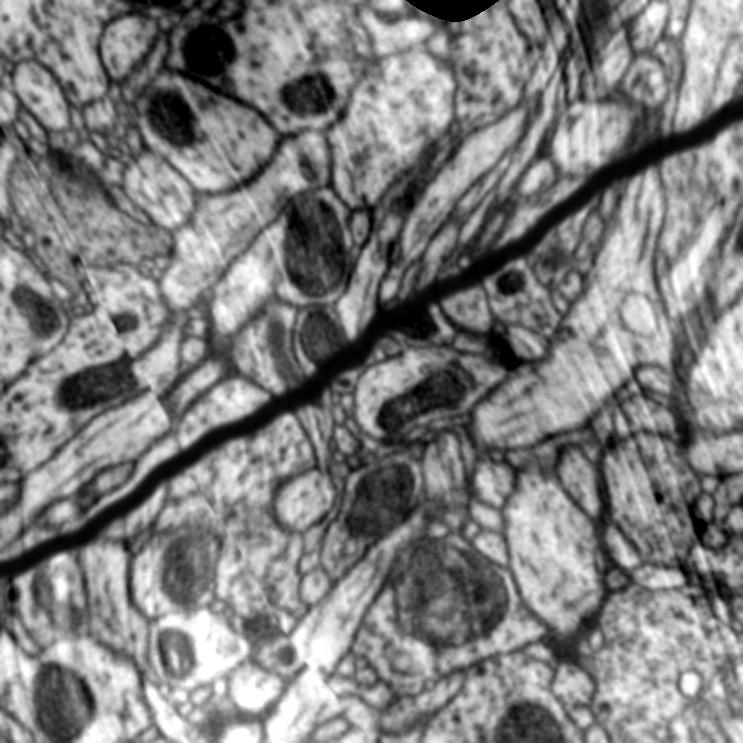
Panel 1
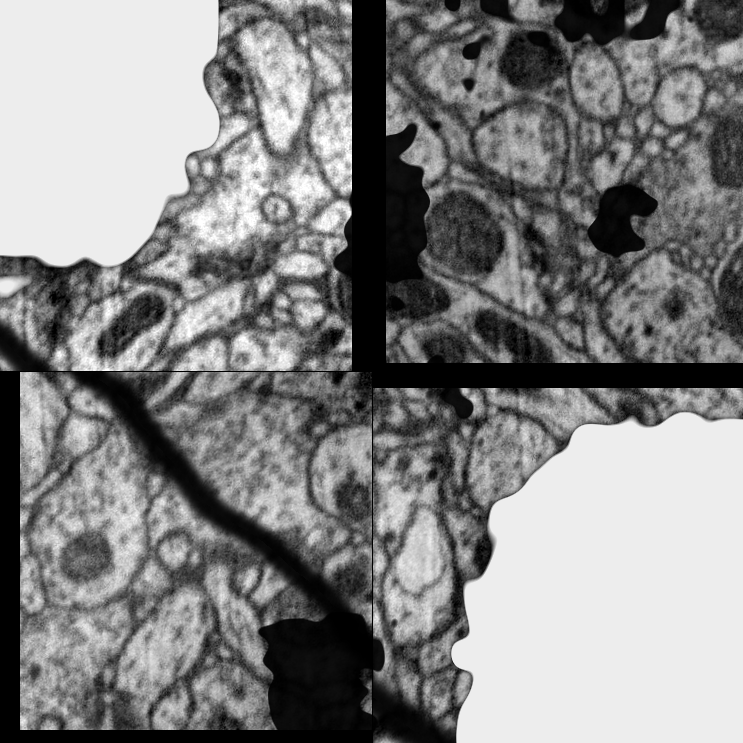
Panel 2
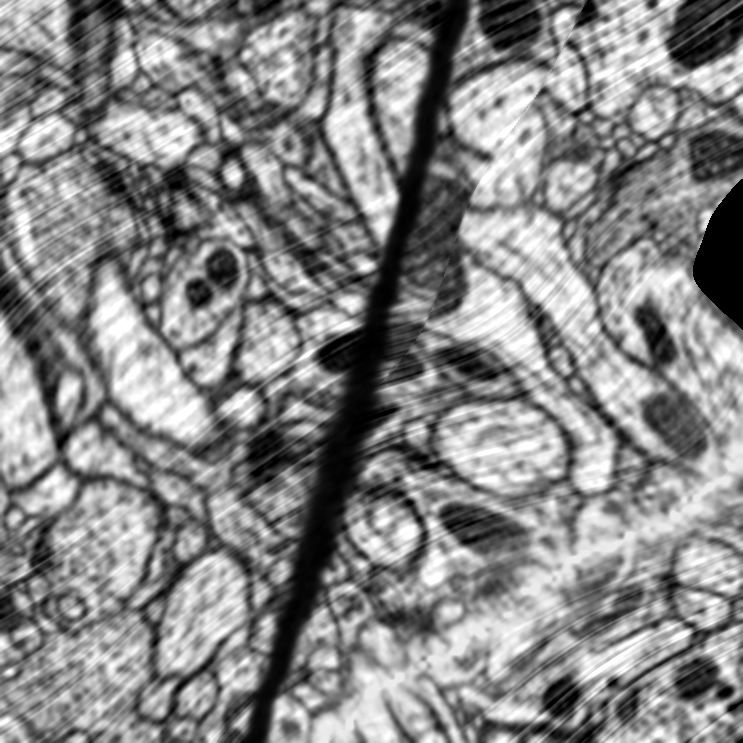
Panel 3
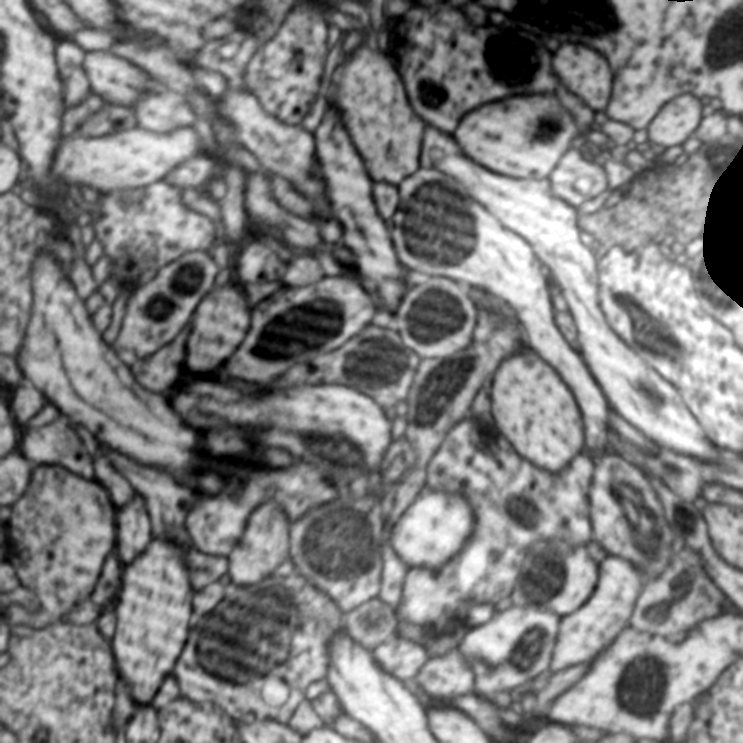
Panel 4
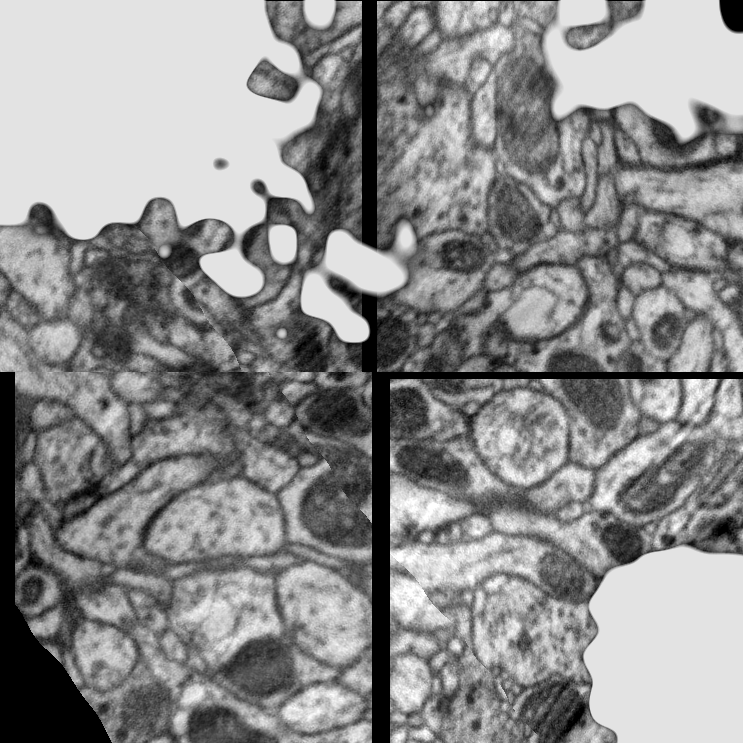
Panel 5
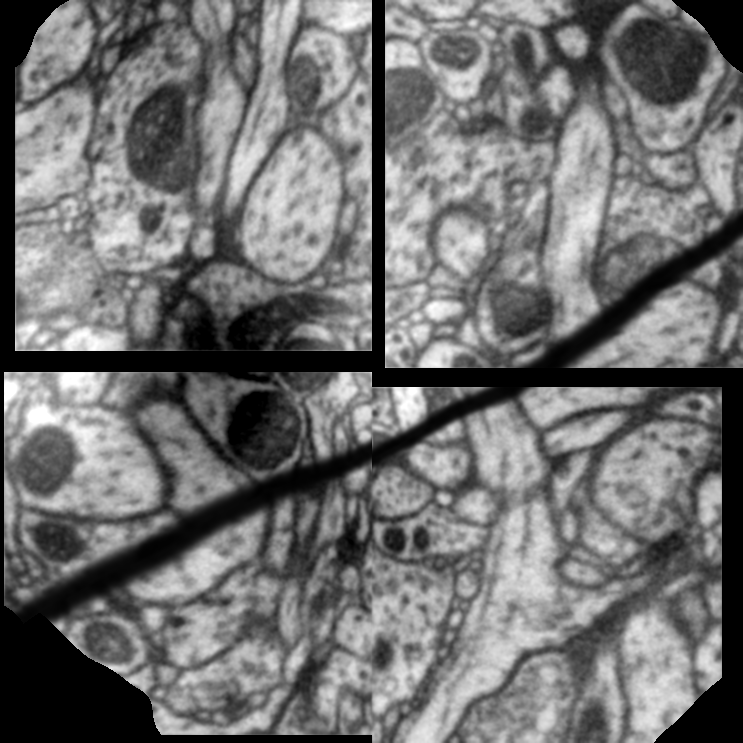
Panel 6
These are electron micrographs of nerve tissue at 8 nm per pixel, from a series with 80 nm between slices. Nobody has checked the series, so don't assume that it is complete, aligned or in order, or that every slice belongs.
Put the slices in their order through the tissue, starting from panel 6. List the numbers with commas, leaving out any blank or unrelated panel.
6, 1, 4, 3, 5, 2

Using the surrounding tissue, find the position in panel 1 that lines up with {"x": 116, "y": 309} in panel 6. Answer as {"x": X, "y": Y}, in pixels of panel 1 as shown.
{"x": 157, "y": 244}

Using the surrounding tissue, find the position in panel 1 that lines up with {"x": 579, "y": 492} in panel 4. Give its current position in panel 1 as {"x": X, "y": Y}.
{"x": 174, "y": 486}

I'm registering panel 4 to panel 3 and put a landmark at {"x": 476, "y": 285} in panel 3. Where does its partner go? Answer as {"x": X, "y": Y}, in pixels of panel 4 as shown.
{"x": 488, "y": 231}

